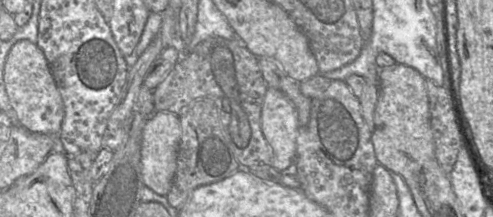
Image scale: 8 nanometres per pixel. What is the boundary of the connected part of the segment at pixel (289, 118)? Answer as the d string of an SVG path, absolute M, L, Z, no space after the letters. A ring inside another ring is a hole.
M268 87L265 93L261 128L272 150L272 167L284 171L294 163L300 125L297 109L279 89Z

